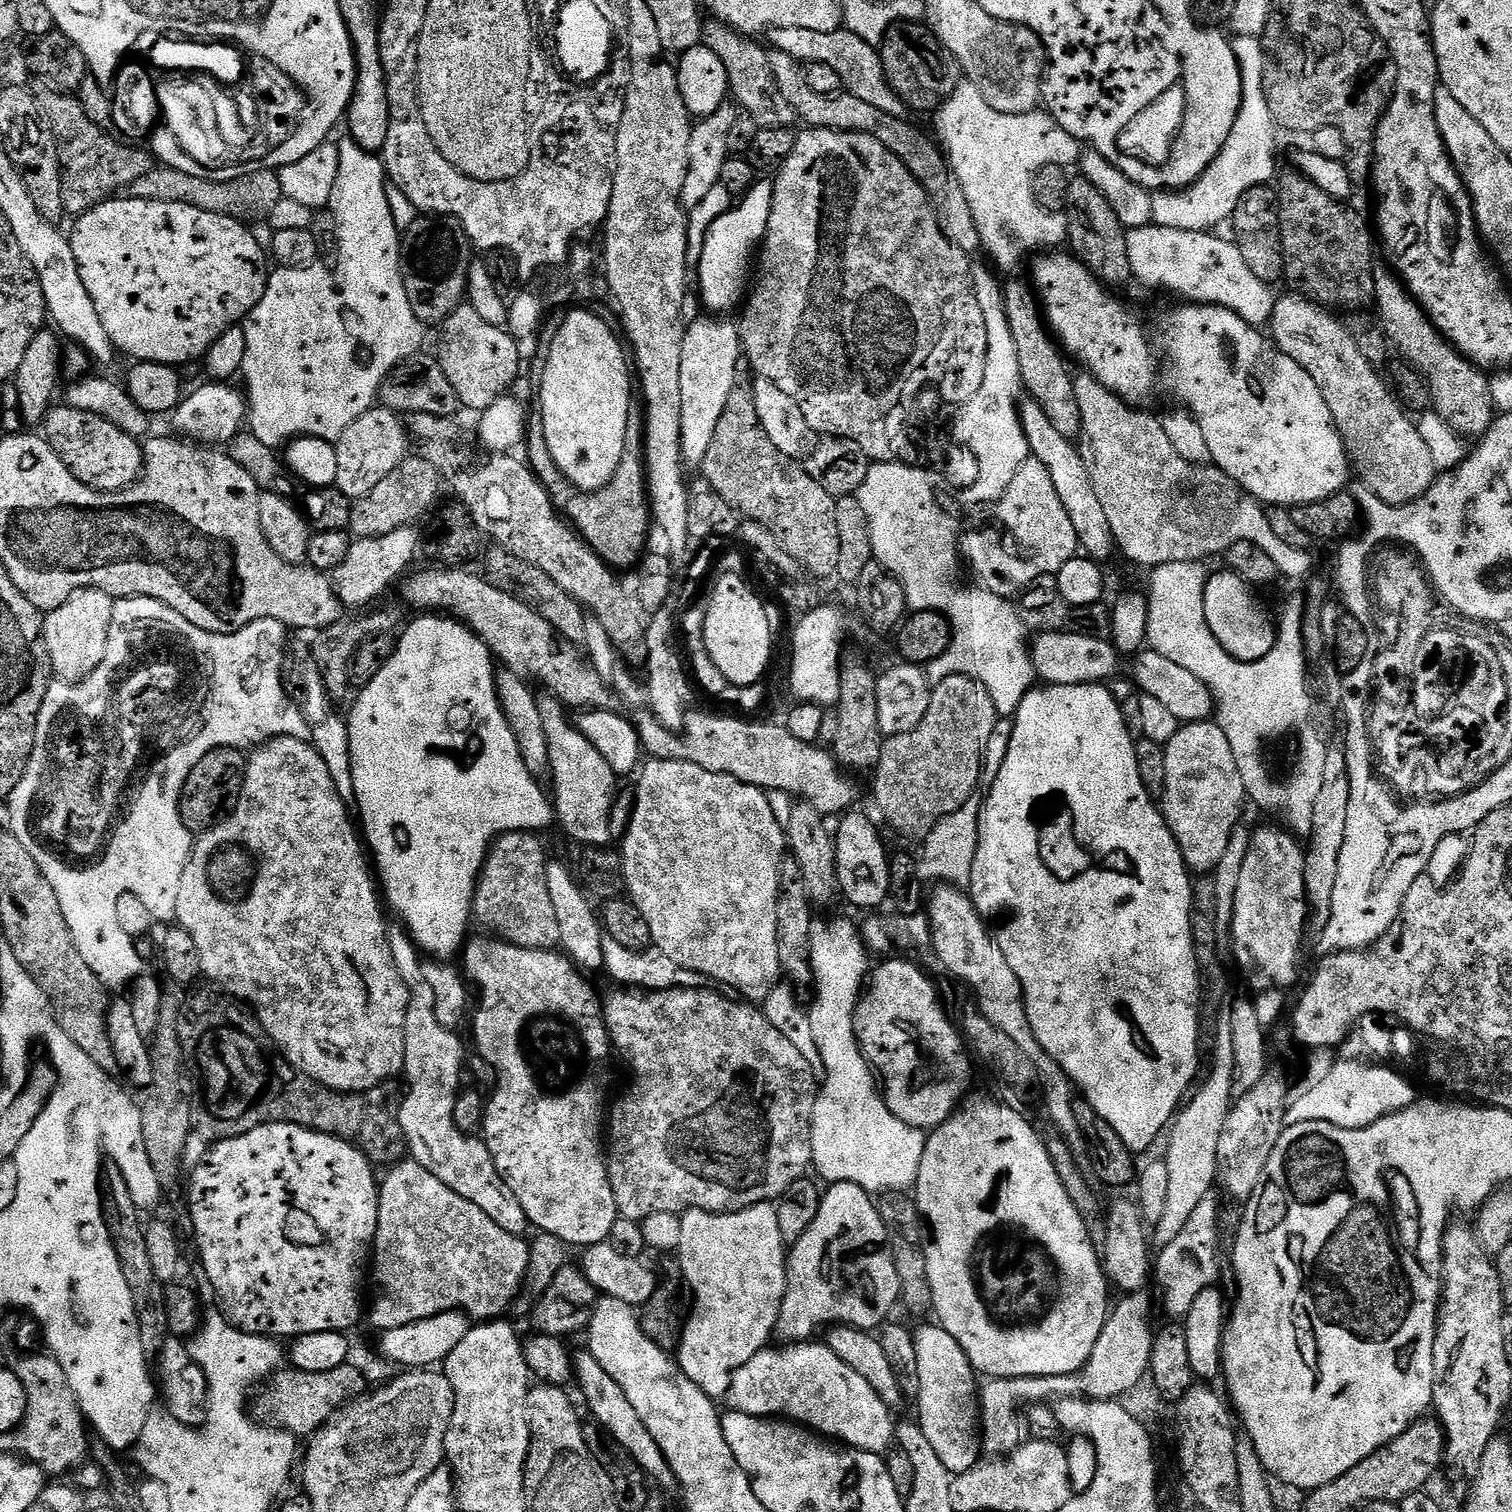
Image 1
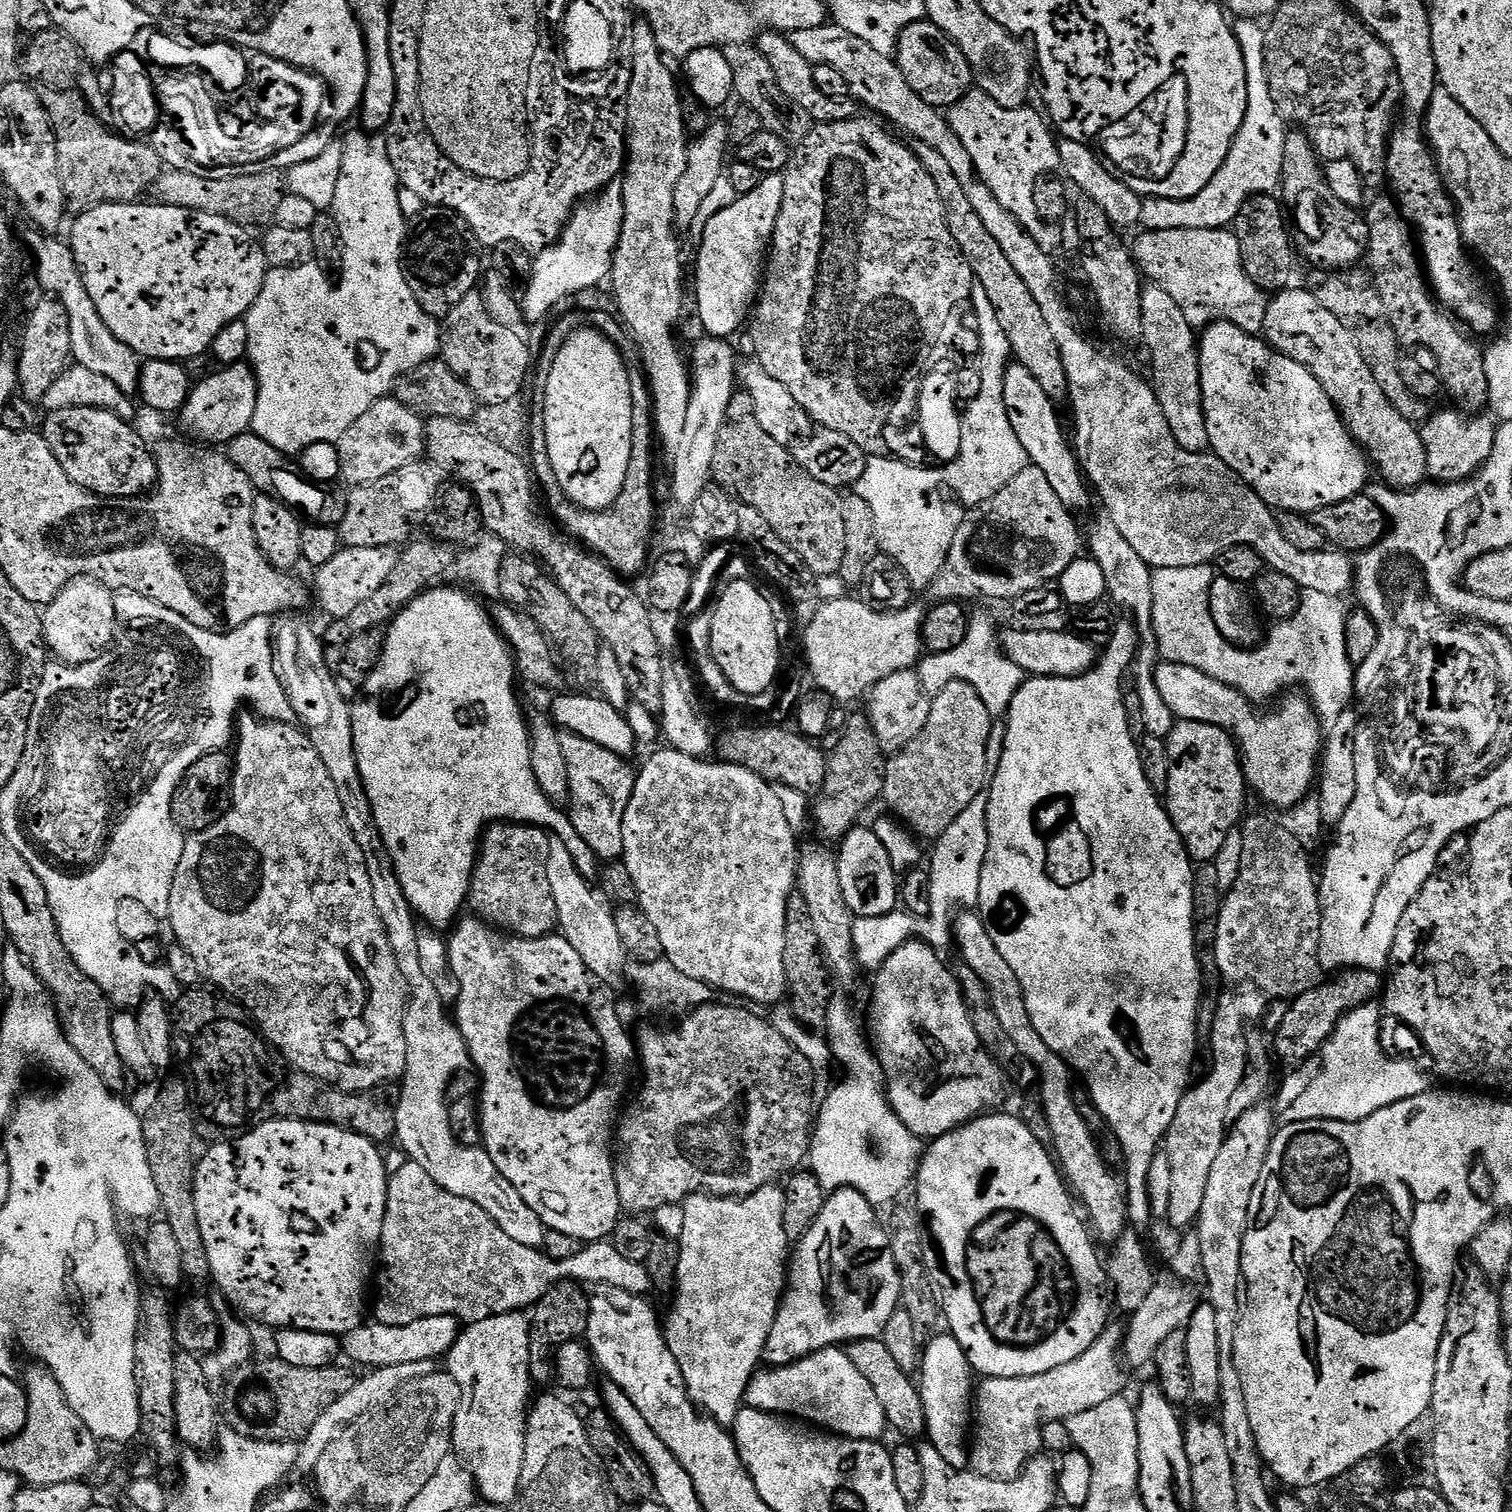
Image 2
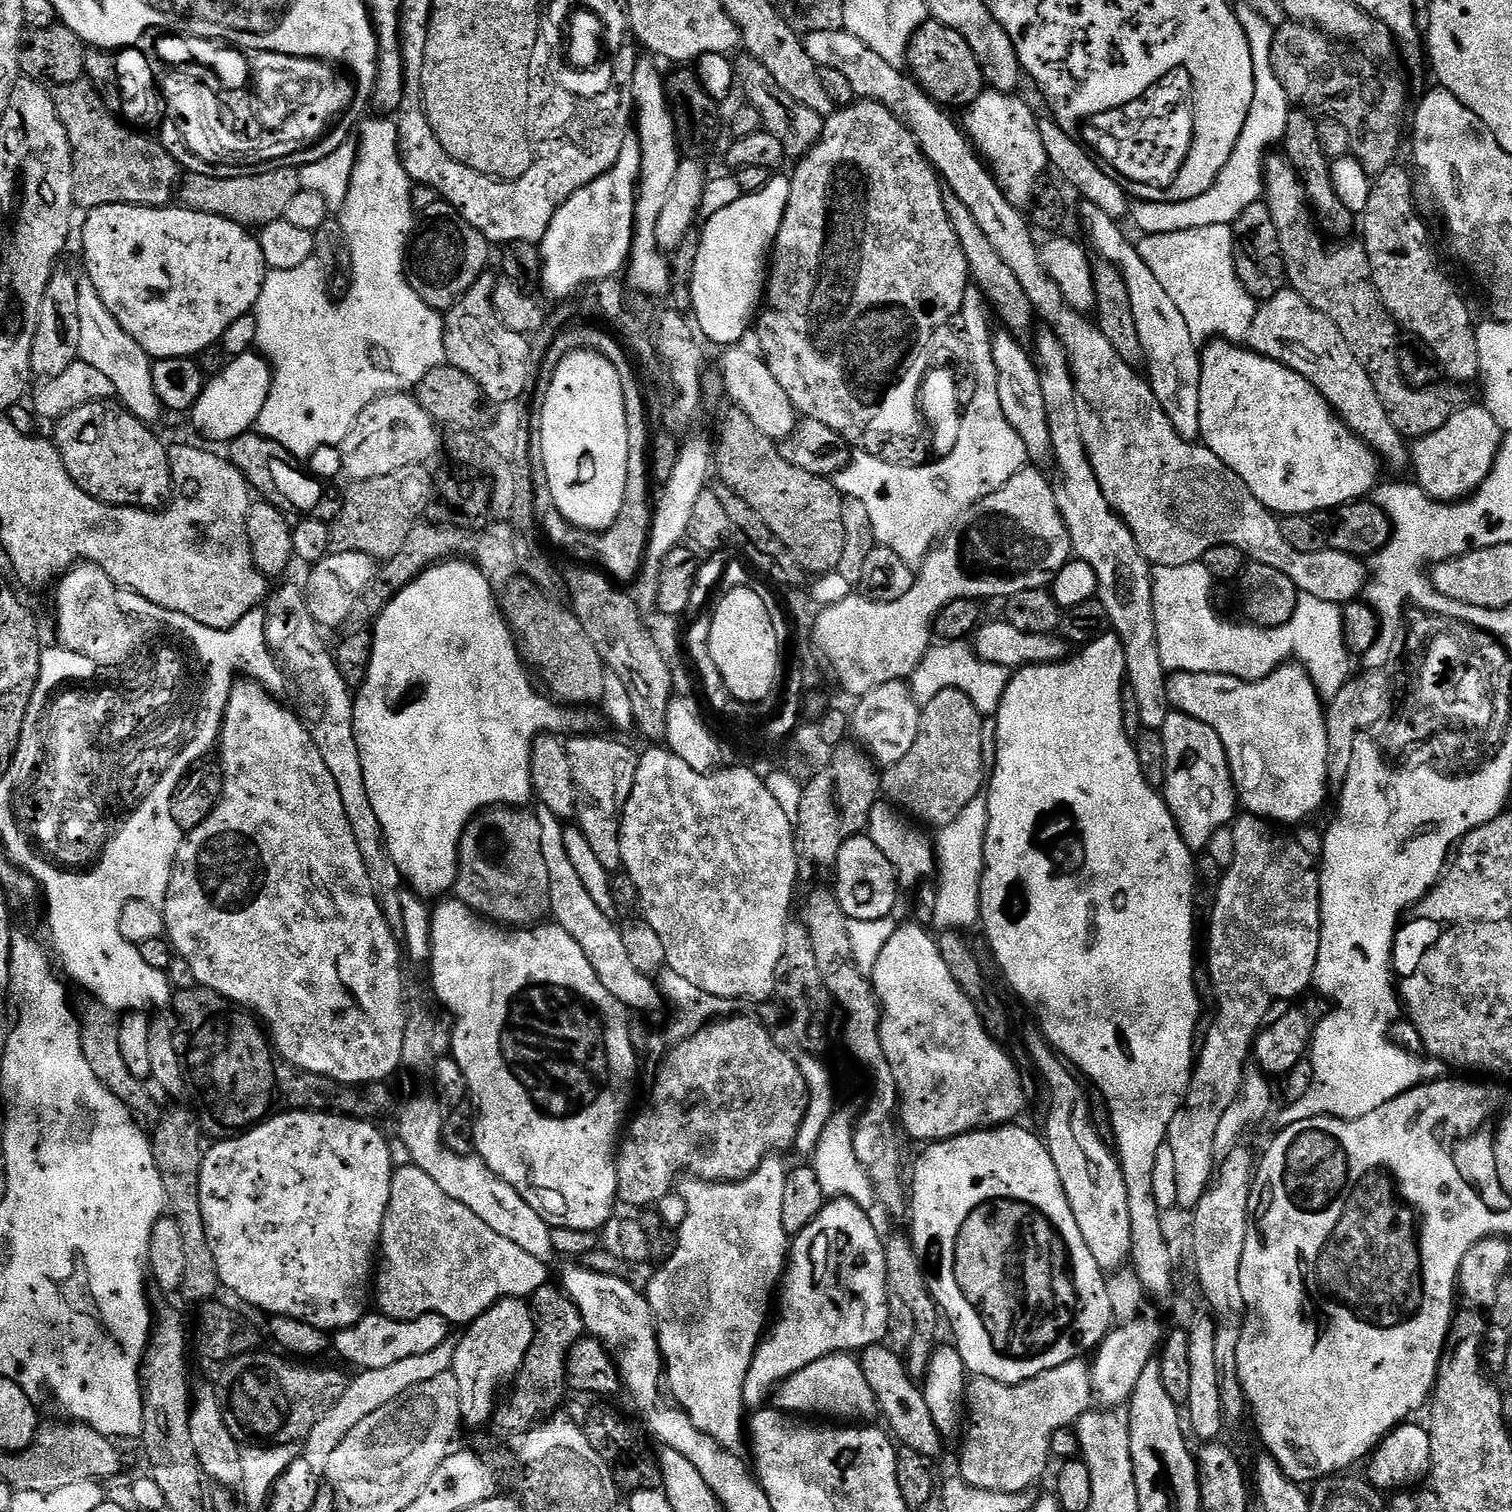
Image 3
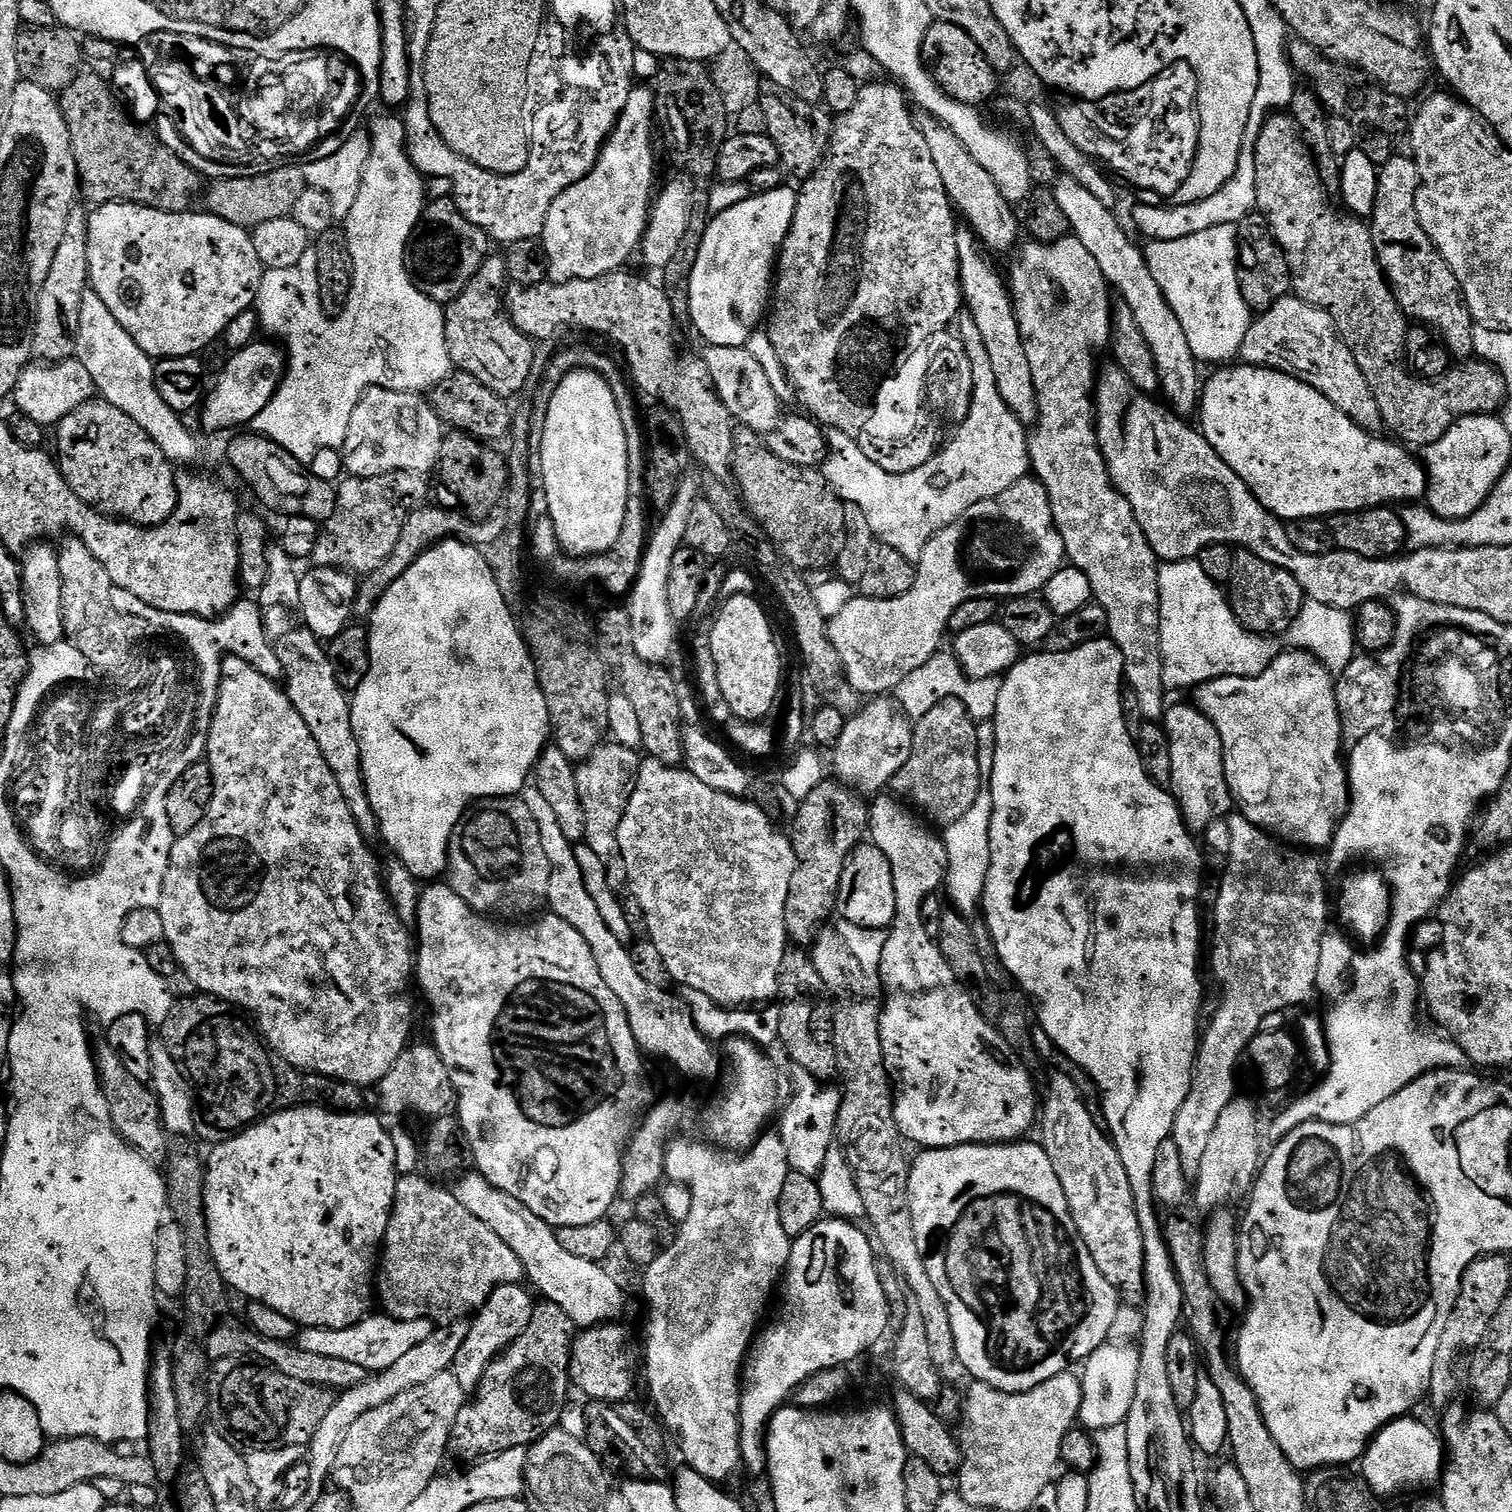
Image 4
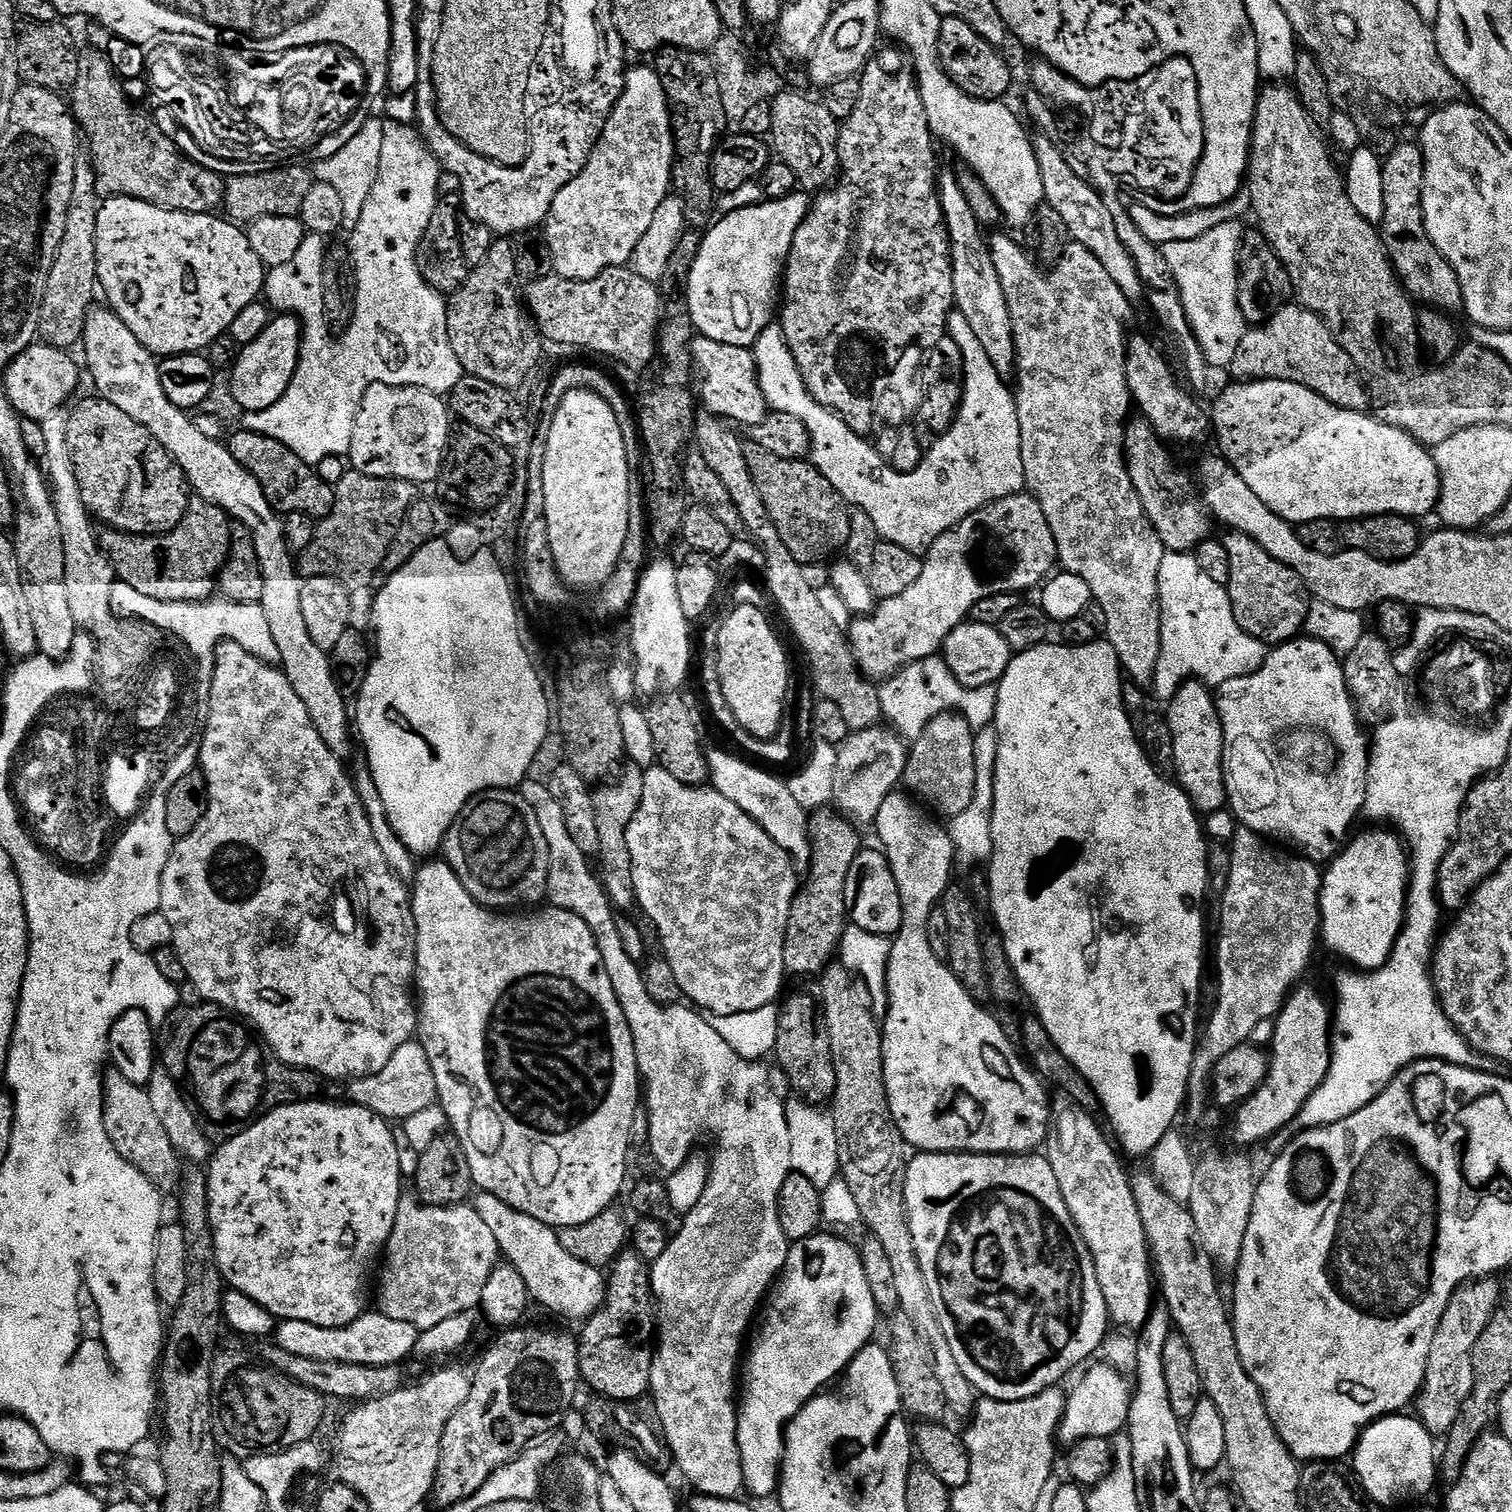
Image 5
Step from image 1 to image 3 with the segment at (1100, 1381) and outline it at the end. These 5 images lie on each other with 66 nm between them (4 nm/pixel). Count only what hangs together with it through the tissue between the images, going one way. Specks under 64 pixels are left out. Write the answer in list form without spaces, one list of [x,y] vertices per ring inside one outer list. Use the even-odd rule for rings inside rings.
[[[1077,1358],[1048,1370],[1033,1380],[1021,1384],[994,1382],[994,1378],[972,1376],[967,1381],[966,1431],[963,1433],[964,1449],[960,1452],[959,1479],[970,1486],[991,1492],[1027,1493],[1044,1476],[1048,1460],[1053,1459],[1051,1436],[1055,1431],[1072,1428],[1076,1421],[1094,1404],[1090,1383],[1090,1368]]]

